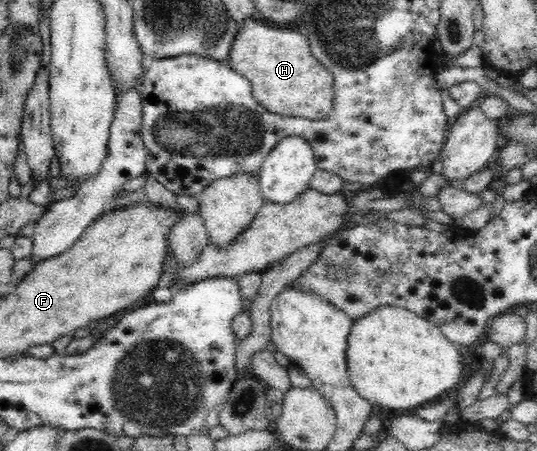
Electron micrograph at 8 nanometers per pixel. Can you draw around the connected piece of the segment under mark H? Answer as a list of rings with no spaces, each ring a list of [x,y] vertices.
[[[257,16],[246,18],[239,27],[226,62],[250,81],[254,99],[272,113],[319,120],[326,119],[334,107],[334,75],[312,55],[302,31],[272,27]]]

